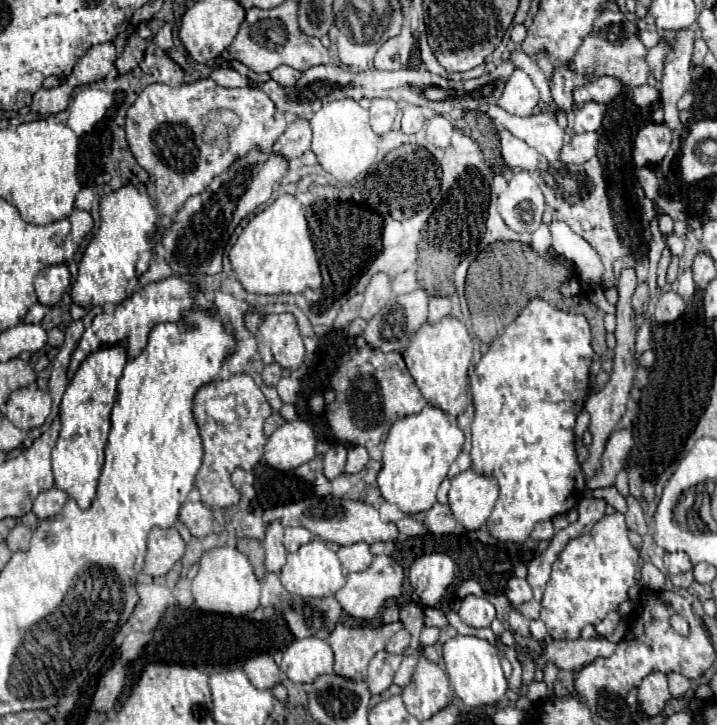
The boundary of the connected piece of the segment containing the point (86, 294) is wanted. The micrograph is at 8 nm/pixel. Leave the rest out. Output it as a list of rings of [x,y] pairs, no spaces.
[[[120,188],[108,196],[102,198],[100,202],[100,216],[102,216],[102,224],[98,230],[98,238],[94,236],[88,244],[88,248],[84,250],[82,262],[78,266],[78,276],[76,282],[72,284],[72,300],[74,304],[82,306],[82,308],[92,308],[92,306],[102,306],[106,302],[118,305],[124,298],[128,298],[136,284],[138,284],[138,276],[144,273],[152,262],[152,248],[158,244],[158,240],[146,240],[148,232],[156,230],[156,208],[154,202],[148,198],[144,188]]]

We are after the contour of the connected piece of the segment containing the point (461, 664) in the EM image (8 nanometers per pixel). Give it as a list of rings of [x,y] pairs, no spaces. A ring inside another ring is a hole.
[[[454,636],[444,644],[444,664],[454,694],[466,706],[496,706],[508,690],[508,680],[502,672],[498,652],[488,640],[480,640],[474,636]]]

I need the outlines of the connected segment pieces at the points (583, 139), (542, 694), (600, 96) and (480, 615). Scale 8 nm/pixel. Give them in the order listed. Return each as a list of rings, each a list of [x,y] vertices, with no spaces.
[[[596,132],[576,134],[572,138],[572,142],[562,148],[560,160],[564,164],[582,164],[582,162],[590,160],[592,156],[596,156],[596,148],[598,148],[598,134]]]
[[[532,682],[528,686],[528,692],[526,692],[526,698],[530,702],[544,702],[548,698],[548,690],[546,690],[546,684],[544,682]]]
[[[600,76],[596,78],[592,84],[584,86],[584,88],[578,88],[574,92],[574,98],[576,102],[602,102],[602,104],[608,104],[612,102],[622,90],[622,82],[618,78],[612,78],[612,76]]]
[[[478,596],[462,598],[462,608],[458,614],[460,614],[462,622],[472,626],[472,628],[490,626],[492,620],[496,618],[494,606],[486,598],[478,598]]]

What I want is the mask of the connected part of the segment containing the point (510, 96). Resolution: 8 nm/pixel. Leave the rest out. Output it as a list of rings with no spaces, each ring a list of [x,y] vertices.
[[[514,68],[510,78],[506,80],[498,106],[504,108],[508,114],[528,116],[528,114],[532,114],[534,106],[538,104],[538,98],[540,98],[538,90],[532,84],[530,76],[526,72],[522,72],[520,68]]]

